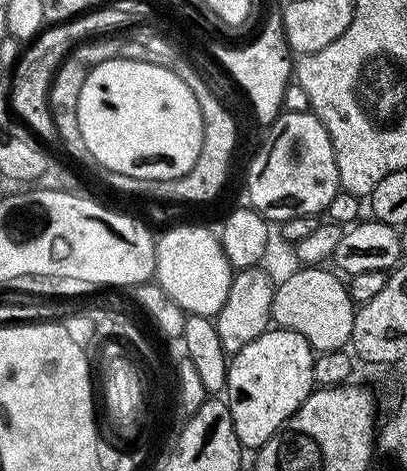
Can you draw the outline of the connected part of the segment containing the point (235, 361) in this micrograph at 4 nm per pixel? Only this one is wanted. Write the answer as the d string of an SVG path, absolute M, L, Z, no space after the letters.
M271 327L257 339L253 339L253 343L241 347L241 351L237 351L228 360L225 400L233 419L233 427L237 431L237 439L244 450L258 451L299 410L301 403L305 403L305 399L316 388L313 379L315 354L308 341L297 335L297 331Z

